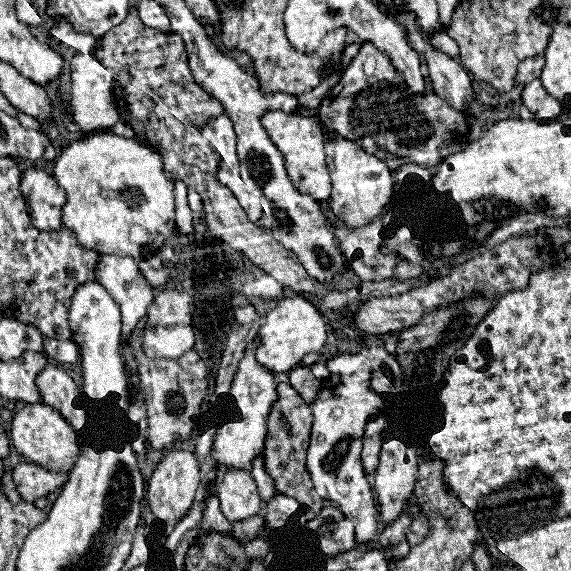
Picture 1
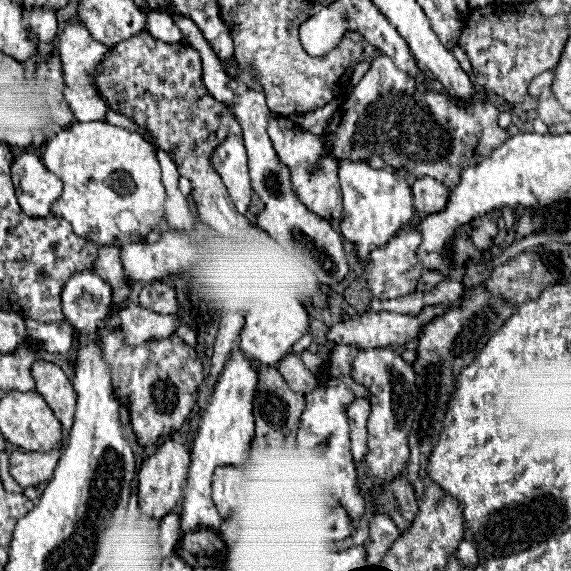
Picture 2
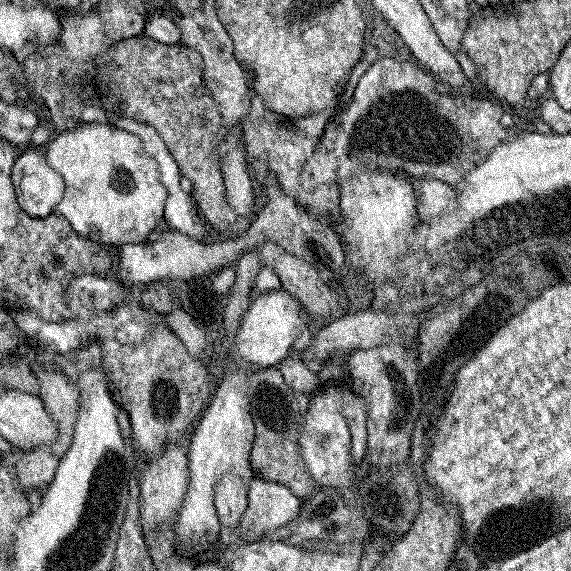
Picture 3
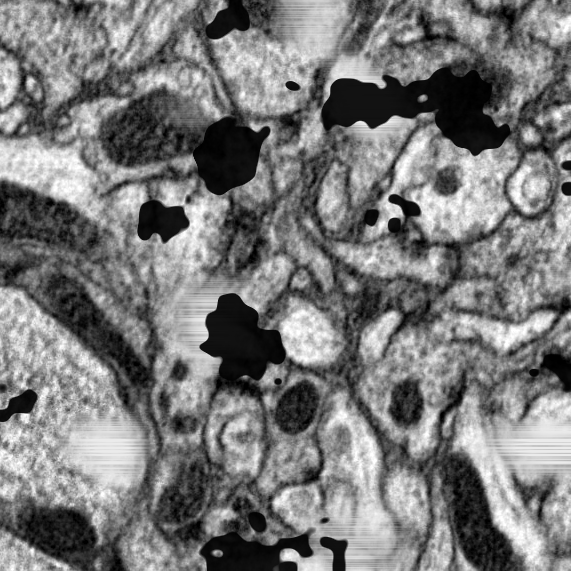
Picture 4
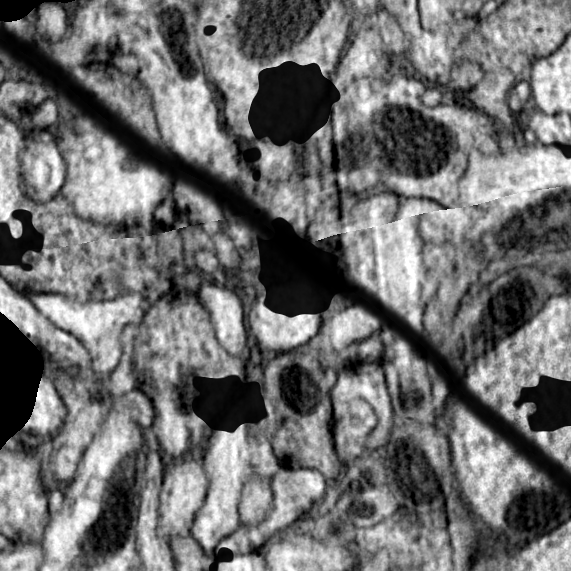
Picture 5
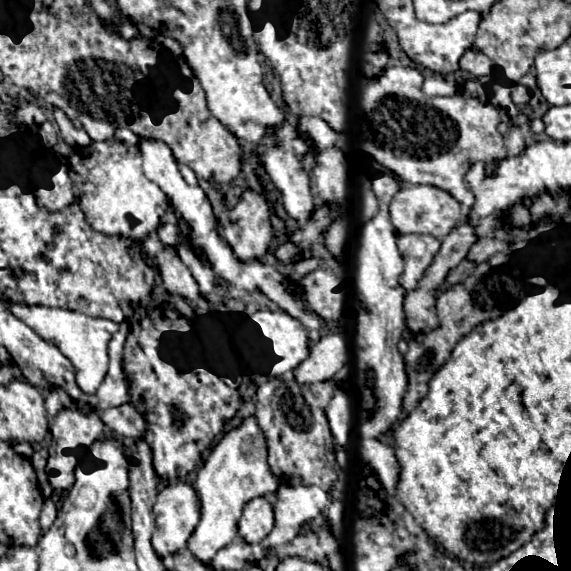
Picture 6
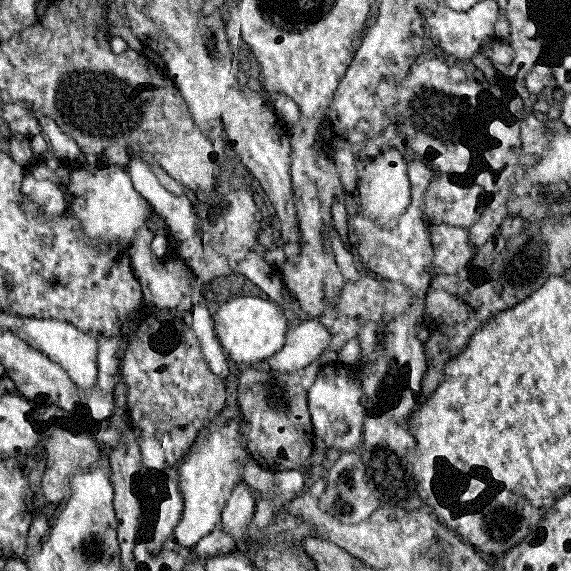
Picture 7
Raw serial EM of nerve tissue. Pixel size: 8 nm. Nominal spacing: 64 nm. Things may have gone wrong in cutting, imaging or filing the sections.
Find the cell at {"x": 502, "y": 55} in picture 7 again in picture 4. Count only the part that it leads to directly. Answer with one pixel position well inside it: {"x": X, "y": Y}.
{"x": 97, "y": 70}

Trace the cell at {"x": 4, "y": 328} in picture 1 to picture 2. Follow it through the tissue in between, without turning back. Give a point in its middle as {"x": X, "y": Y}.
{"x": 0, "y": 336}

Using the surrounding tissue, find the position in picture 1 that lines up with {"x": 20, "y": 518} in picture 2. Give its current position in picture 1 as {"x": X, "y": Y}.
{"x": 32, "y": 531}

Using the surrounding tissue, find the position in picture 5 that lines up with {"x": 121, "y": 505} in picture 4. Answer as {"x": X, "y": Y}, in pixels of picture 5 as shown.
{"x": 478, "y": 483}

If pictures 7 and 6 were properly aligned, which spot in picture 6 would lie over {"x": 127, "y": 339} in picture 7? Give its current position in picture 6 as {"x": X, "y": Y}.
{"x": 139, "y": 326}

